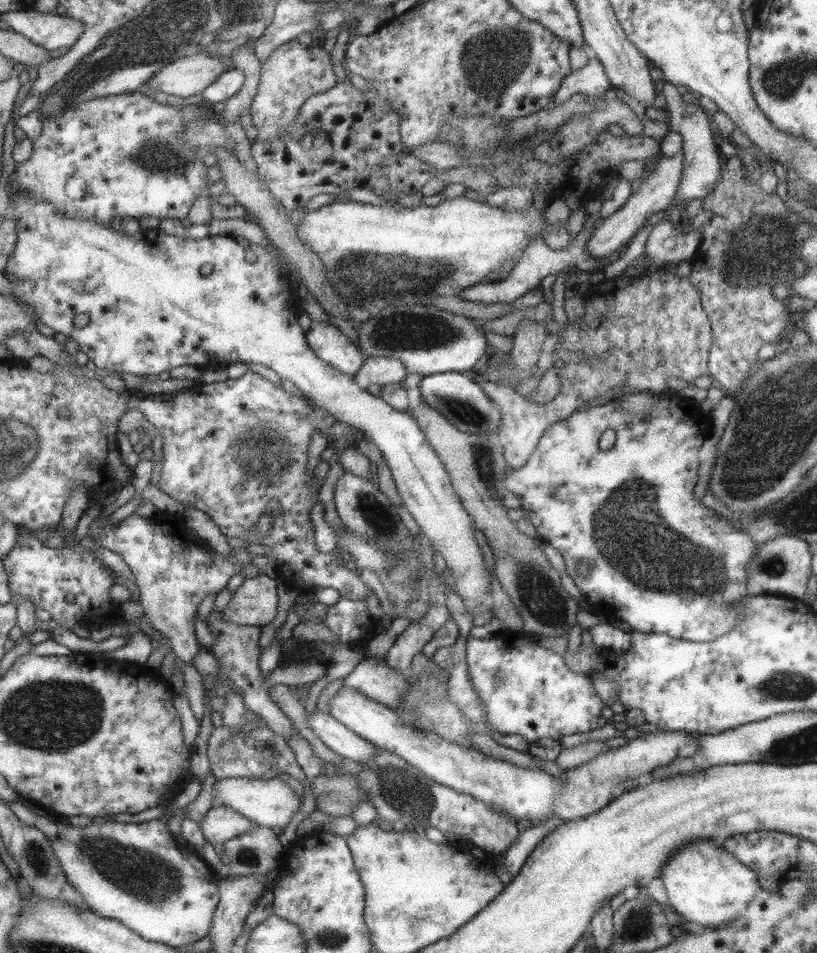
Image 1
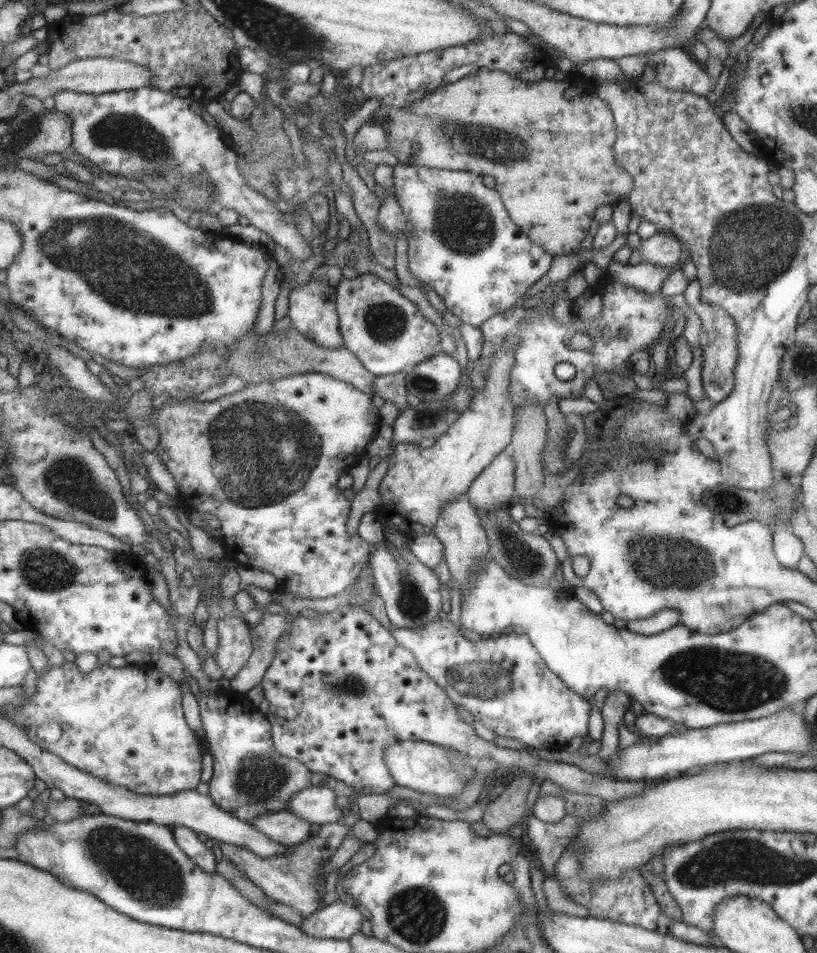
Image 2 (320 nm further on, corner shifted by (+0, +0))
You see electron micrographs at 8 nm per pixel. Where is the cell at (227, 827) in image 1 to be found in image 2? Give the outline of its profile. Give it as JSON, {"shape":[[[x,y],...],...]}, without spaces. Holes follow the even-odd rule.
{"shape":[[[287,810],[256,816],[250,825],[268,836],[273,842],[288,847],[293,847],[312,835],[311,823]]]}

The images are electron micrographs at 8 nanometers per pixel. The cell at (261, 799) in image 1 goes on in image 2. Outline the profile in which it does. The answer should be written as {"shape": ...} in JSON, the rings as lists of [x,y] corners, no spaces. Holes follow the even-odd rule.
{"shape":[[[310,785],[297,791],[291,800],[287,801],[286,810],[300,819],[323,825],[340,820],[342,803],[345,802],[328,787]]]}

